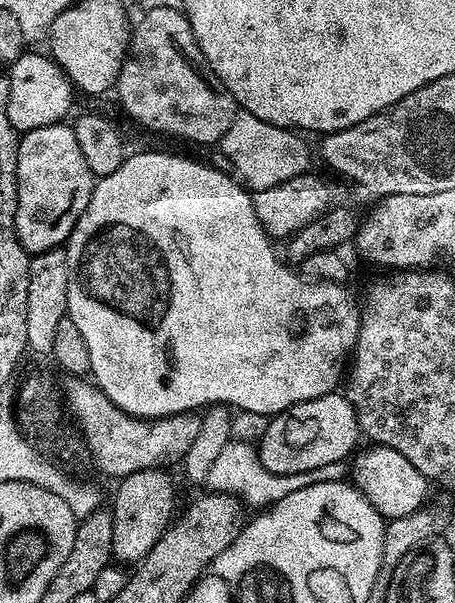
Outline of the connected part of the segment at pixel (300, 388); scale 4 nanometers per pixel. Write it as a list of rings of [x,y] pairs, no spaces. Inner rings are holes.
[[[170,151],[131,154],[120,165],[120,169],[116,169],[116,173],[97,180],[84,213],[76,221],[64,244],[68,257],[66,313],[88,344],[88,354],[92,357],[90,375],[108,401],[112,401],[112,405],[133,419],[163,419],[176,413],[198,411],[215,405],[225,405],[231,409],[239,407],[250,415],[273,417],[297,403],[335,394],[344,379],[344,365],[351,362],[354,354],[358,340],[359,312],[350,304],[345,286],[303,279],[297,270],[283,262],[279,253],[277,255],[274,252],[273,246],[275,244],[264,233],[260,221],[256,221],[251,192],[233,174],[225,175],[186,155],[173,155]]]

